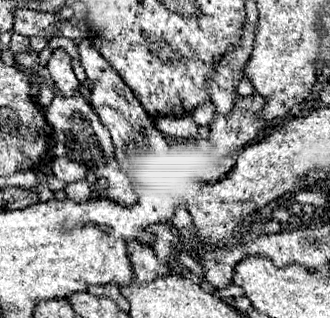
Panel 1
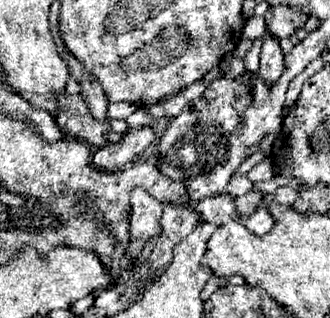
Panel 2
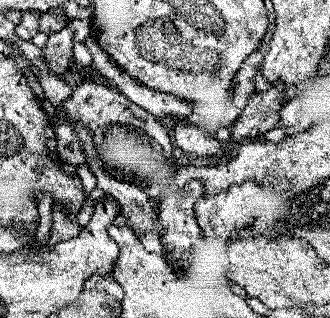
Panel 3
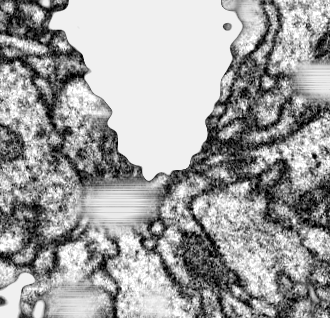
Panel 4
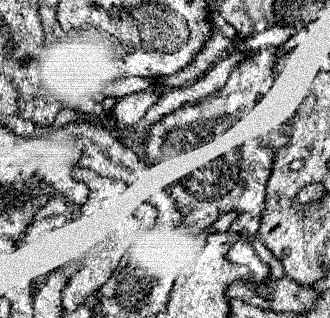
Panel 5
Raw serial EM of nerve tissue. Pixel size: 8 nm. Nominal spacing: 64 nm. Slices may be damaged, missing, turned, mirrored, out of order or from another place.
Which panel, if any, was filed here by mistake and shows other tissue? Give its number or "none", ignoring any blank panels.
none

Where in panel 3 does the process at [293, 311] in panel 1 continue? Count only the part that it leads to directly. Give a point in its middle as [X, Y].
[283, 273]

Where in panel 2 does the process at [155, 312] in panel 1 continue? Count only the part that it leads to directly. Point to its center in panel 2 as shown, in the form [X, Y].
[162, 317]

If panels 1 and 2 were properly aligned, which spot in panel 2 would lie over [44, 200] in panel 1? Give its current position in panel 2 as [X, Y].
[284, 200]

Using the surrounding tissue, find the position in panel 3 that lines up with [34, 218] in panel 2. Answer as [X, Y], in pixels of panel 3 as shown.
[287, 217]

